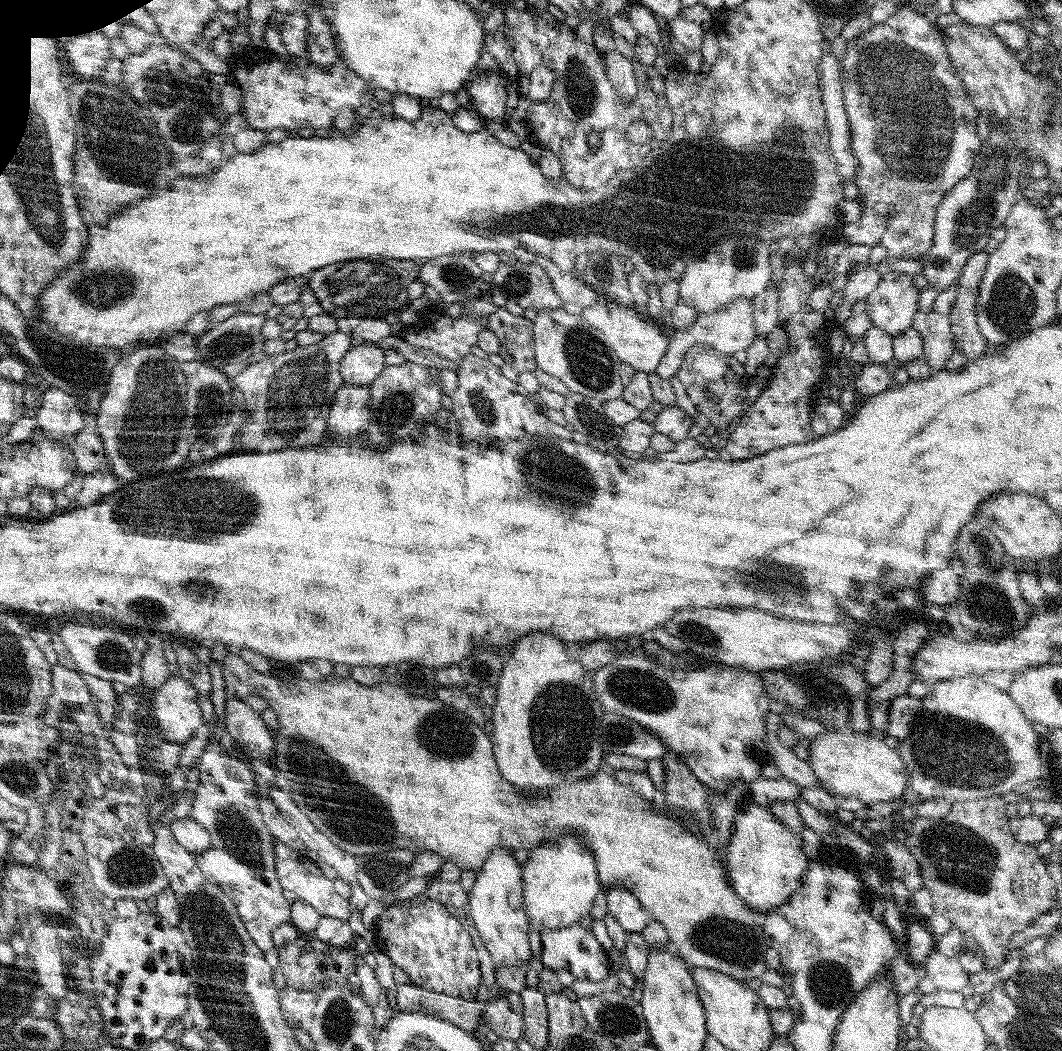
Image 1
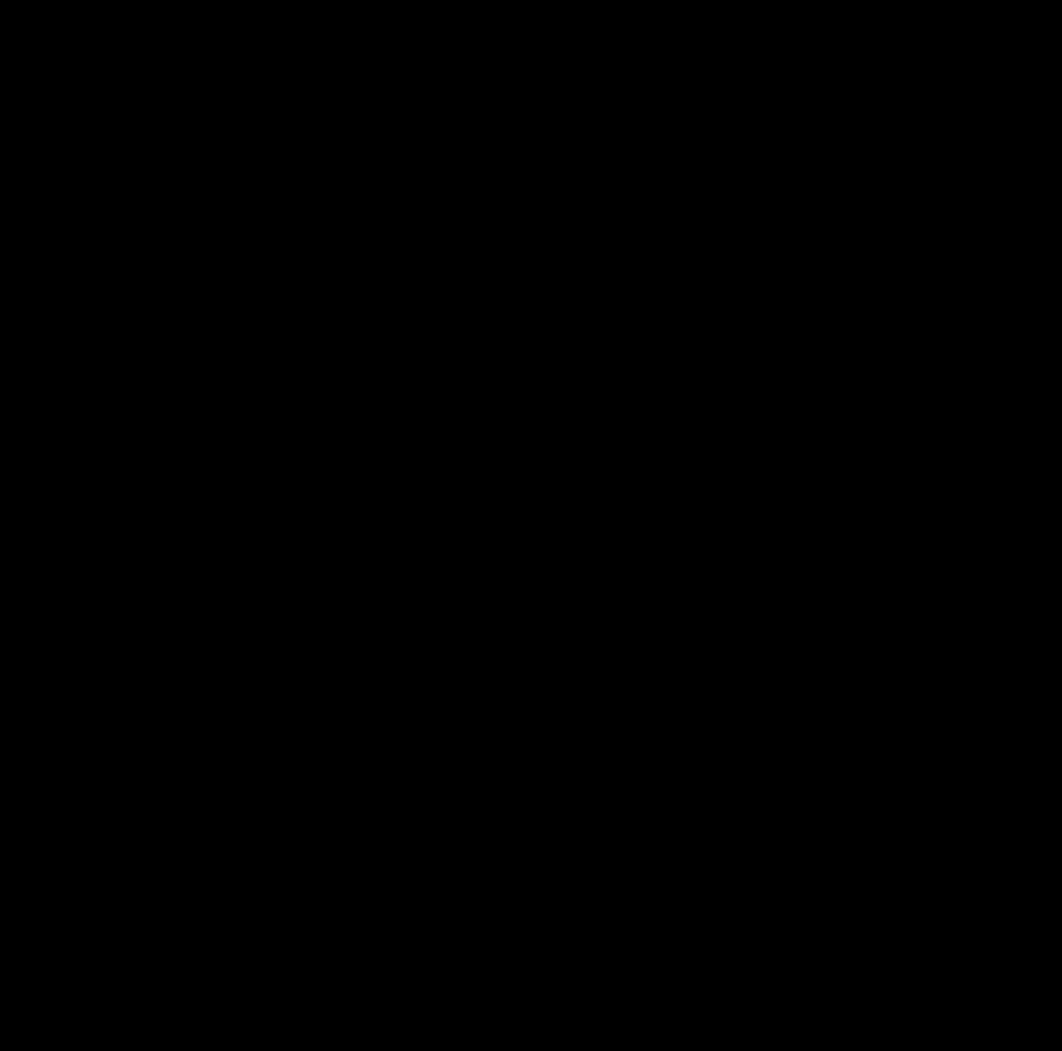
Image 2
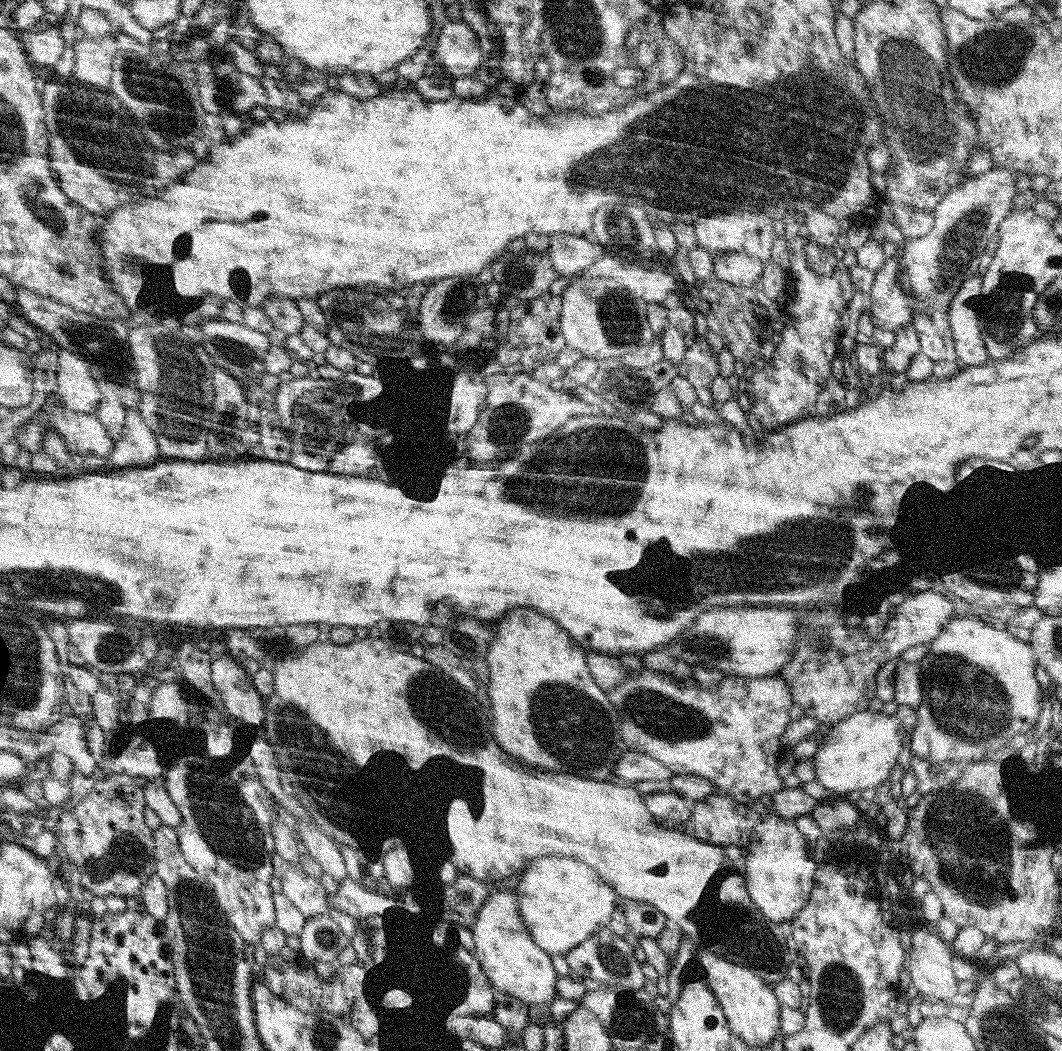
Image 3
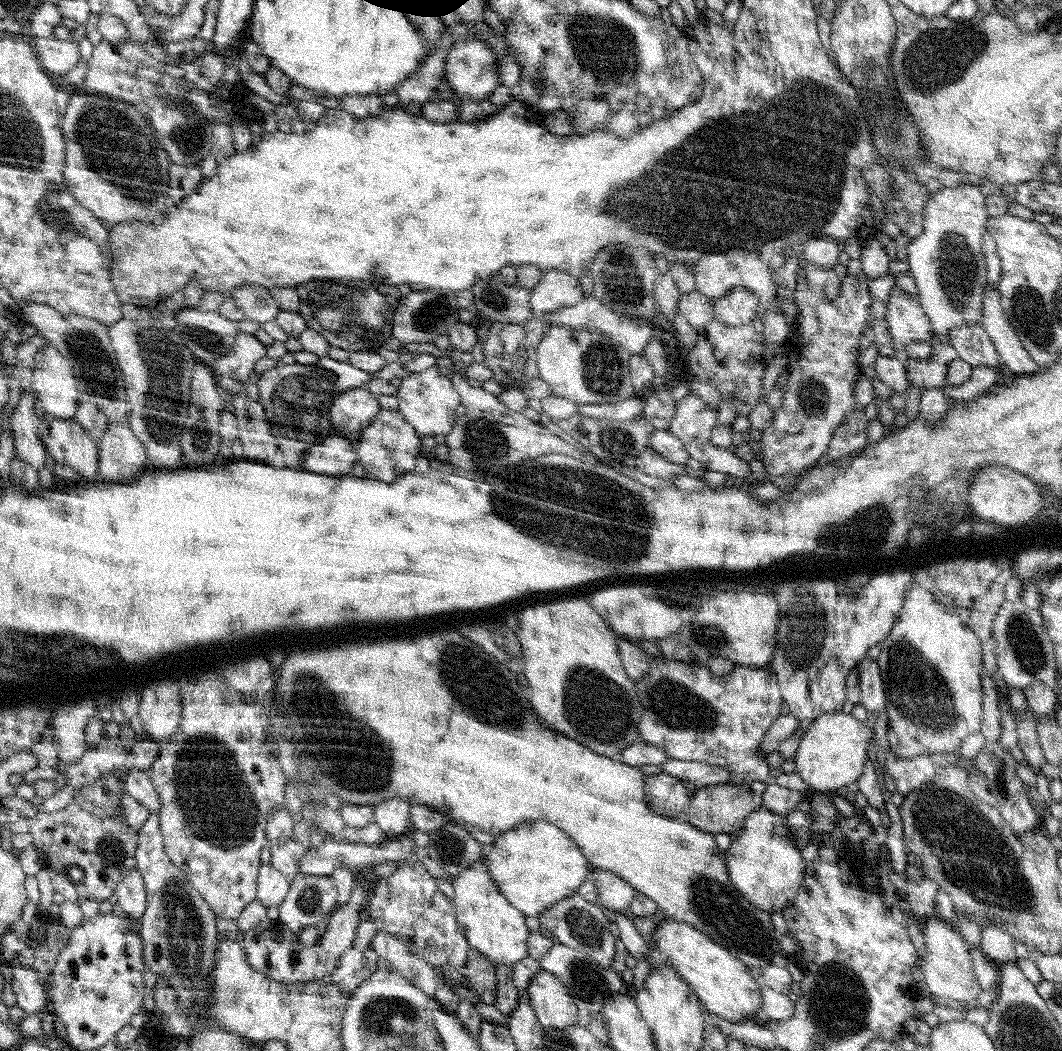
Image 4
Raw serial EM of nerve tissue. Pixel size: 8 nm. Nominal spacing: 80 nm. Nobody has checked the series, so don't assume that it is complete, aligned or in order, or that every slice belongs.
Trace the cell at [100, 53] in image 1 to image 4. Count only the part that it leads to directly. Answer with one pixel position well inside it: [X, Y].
[60, 57]

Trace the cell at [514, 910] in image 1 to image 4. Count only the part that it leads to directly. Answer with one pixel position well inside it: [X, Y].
[496, 929]

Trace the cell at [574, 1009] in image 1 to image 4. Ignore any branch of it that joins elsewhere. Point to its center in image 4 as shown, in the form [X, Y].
[553, 1005]

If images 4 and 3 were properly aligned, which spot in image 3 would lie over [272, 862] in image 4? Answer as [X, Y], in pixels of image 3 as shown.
[288, 893]

